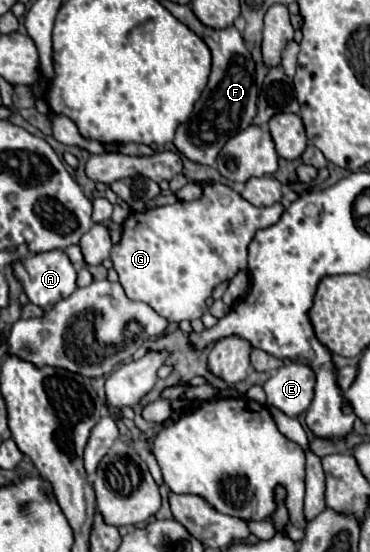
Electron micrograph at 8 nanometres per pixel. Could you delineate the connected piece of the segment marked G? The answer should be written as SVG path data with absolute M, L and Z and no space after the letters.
M204 182L204 196L194 202L178 200L172 206L148 208L144 212L130 214L122 224L122 238L118 244L112 246L112 262L114 270L120 276L120 284L126 290L126 296L132 300L142 300L156 308L164 318L170 322L182 320L196 320L202 318L206 312L206 298L212 296L212 290L224 282L234 278L240 270L246 270L246 254L248 244L256 230L272 226L284 212L280 202L268 208L256 208L248 204L238 192L228 188L226 184L218 182Z

